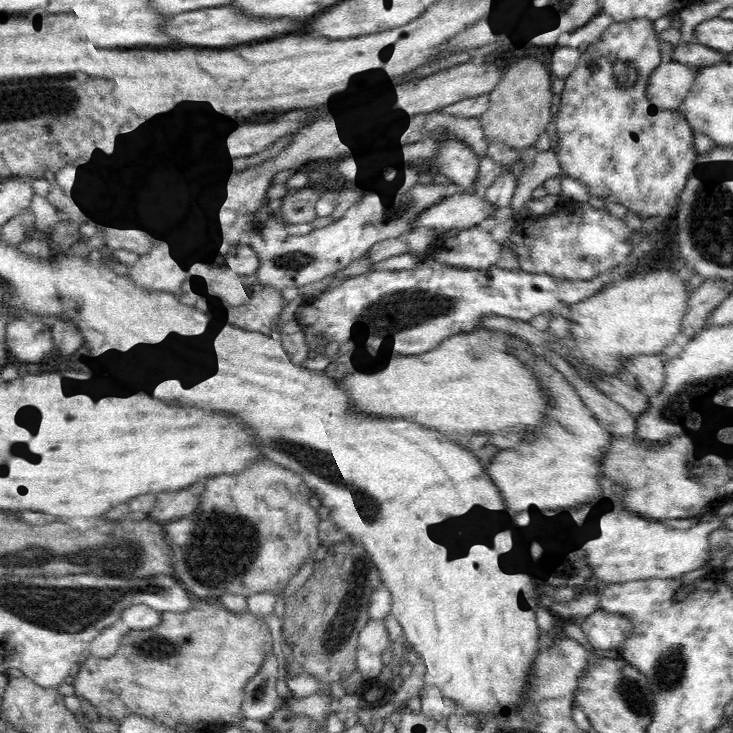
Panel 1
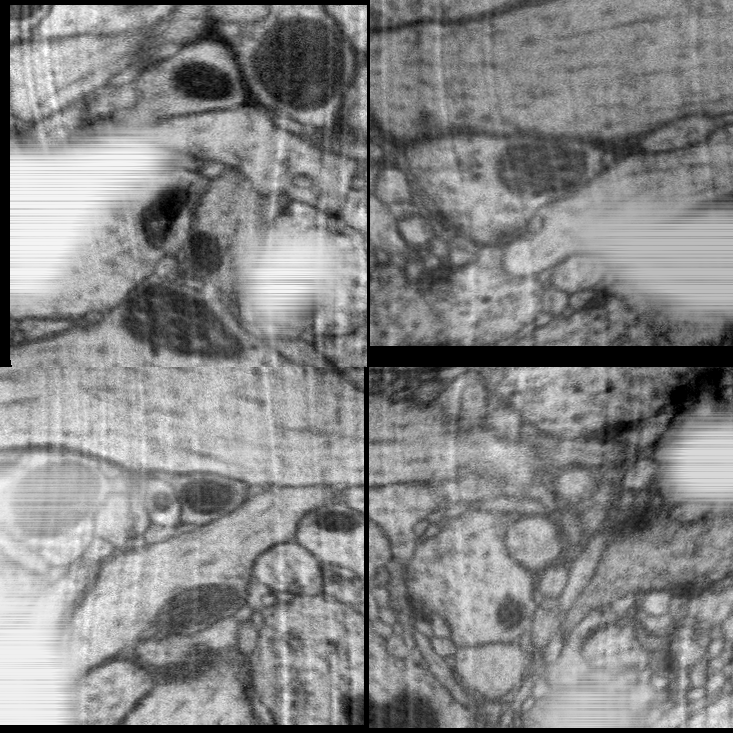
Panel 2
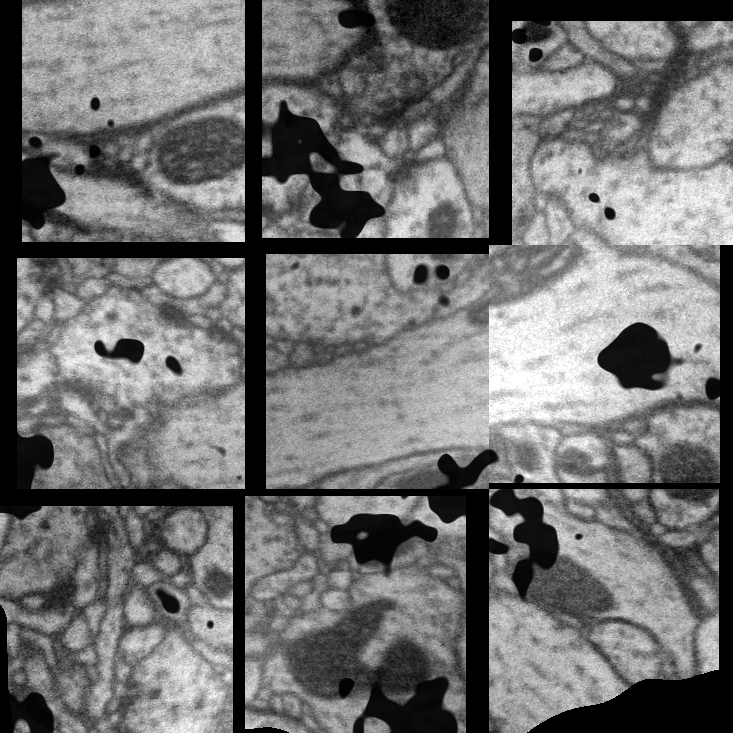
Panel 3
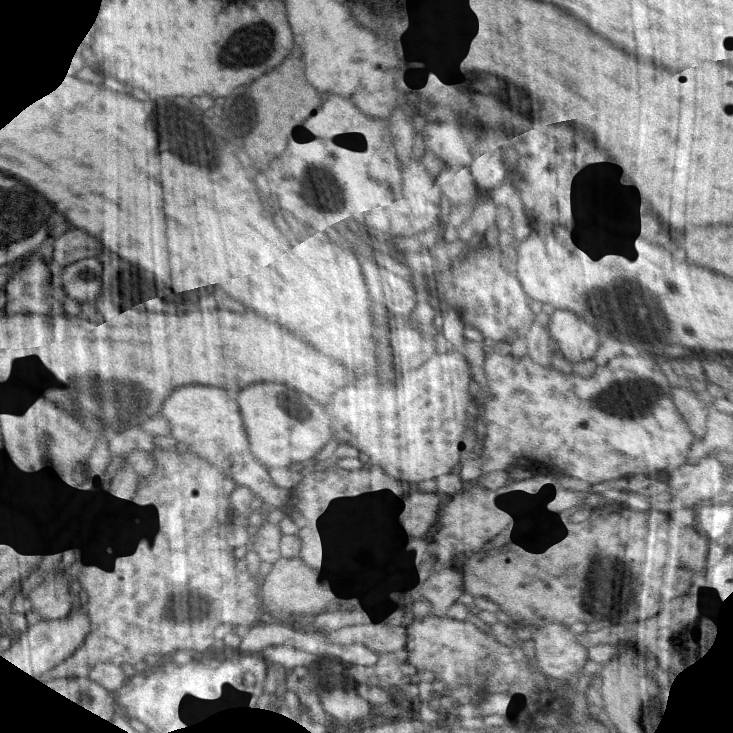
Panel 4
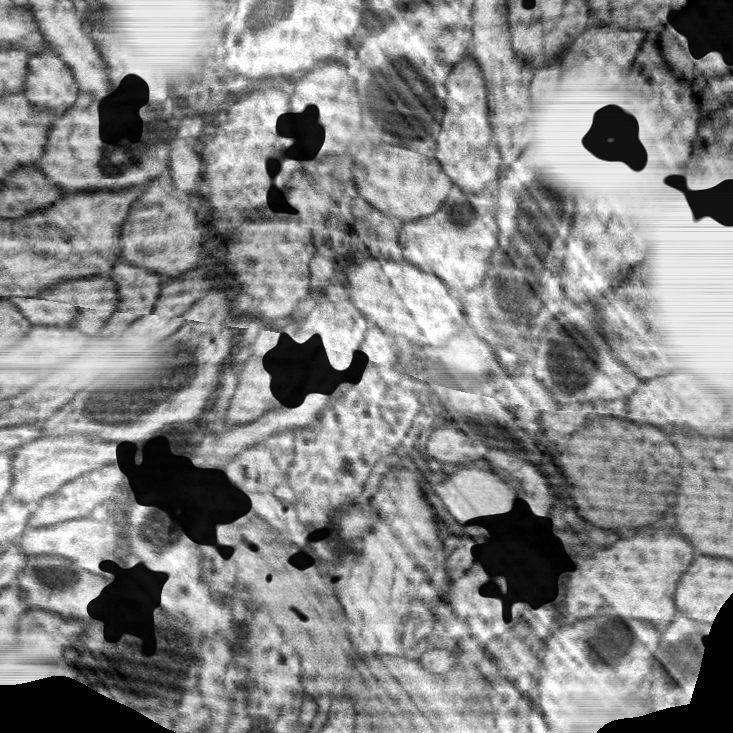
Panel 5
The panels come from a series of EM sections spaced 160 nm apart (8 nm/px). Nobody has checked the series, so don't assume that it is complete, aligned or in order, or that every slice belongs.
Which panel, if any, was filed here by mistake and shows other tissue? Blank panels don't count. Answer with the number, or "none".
5

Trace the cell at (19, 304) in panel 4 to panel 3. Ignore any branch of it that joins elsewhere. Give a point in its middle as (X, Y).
(634, 466)

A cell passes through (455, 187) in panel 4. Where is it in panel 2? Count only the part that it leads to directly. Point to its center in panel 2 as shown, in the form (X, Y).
(378, 222)

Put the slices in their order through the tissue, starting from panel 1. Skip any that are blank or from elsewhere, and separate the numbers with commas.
1, 3, 2, 4

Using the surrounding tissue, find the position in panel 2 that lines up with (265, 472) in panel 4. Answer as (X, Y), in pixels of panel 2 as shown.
(377, 590)

